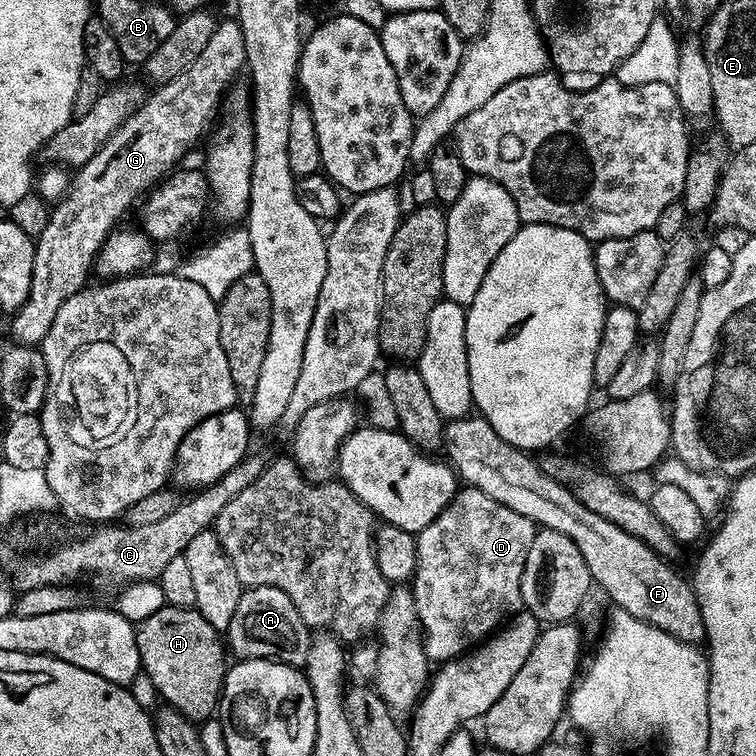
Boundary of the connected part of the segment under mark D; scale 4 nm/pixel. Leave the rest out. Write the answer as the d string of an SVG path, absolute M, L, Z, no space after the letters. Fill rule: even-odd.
M467 486L461 487L446 510L420 531L416 536L416 575L410 581L410 591L429 661L445 662L465 655L521 611L522 570L526 566L526 554L530 554L530 542L534 542L537 531L536 523L530 518L522 518L522 514L510 510L510 506L502 506L502 502L486 498L482 490Z

